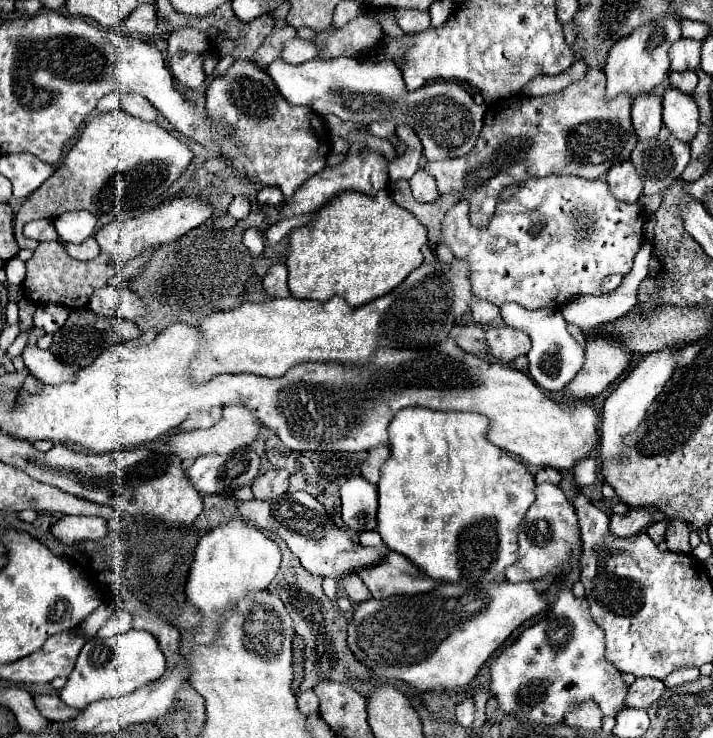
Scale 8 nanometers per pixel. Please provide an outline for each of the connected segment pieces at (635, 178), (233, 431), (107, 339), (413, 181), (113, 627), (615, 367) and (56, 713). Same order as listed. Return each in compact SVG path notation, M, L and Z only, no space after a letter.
M630 160L614 164L606 174L606 182L612 194L622 202L636 202L642 196L642 180Z
M234 404L234 406L224 406L224 416L212 428L176 432L176 434L168 436L168 444L180 460L194 460L194 458L204 456L204 454L228 454L228 452L234 452L238 448L250 446L254 442L254 438L260 434L260 426L262 424L258 422L258 418L254 414L250 414L250 410Z
M80 308L80 310L72 310L70 318L66 320L66 324L54 334L54 342L52 342L50 350L54 354L58 354L58 358L62 358L64 362L70 362L70 364L76 362L80 368L84 368L102 350L106 350L106 346L112 346L112 344L118 344L118 342L126 342L126 340L132 340L132 338L138 338L138 336L140 336L140 330L130 320L98 316L98 314L90 312L88 308Z
M418 168L416 174L410 178L410 188L418 202L434 202L440 196L436 180L424 168Z
M117 610L108 618L108 622L100 628L98 638L112 638L116 634L122 634L132 628L132 614L125 610Z
M596 336L586 344L586 360L580 372L568 382L566 392L574 398L594 398L604 392L626 368L632 352L612 338Z
M36 694L34 704L38 712L42 712L42 716L48 720L68 720L74 718L76 714L74 708L66 706L58 696L50 696L50 694Z

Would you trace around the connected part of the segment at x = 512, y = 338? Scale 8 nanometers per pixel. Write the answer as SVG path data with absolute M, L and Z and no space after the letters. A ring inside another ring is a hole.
M488 326L486 342L490 346L492 356L504 362L524 356L530 350L530 336L524 330L516 330L510 326Z

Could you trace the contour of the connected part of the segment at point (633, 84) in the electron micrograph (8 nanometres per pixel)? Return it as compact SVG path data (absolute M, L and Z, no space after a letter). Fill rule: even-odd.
M666 16L658 18L658 22L650 22L650 26L642 26L634 30L634 34L618 40L610 52L604 66L606 74L606 96L614 98L618 94L628 92L632 98L640 94L654 92L660 84L666 82L670 74L670 60L668 60L668 48L680 38L680 18L678 16Z

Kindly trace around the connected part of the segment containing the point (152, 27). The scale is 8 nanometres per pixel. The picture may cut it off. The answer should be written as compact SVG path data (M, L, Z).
M146 4L146 6L138 6L138 10L134 10L128 18L126 18L126 28L140 32L142 36L152 38L158 30L158 12L154 4Z

